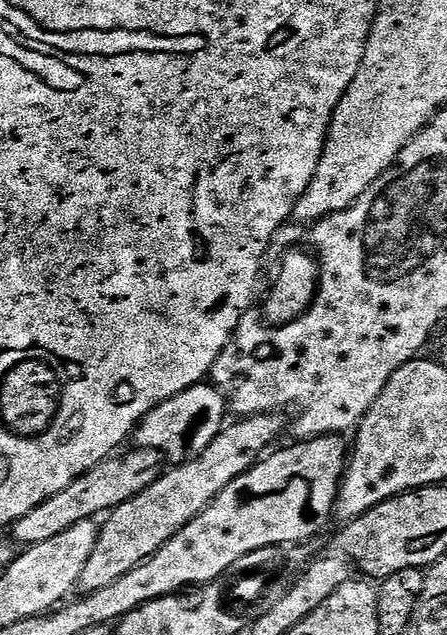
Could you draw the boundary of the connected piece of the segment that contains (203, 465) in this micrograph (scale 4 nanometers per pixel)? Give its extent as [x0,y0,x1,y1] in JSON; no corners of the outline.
[78,412,283,594]

